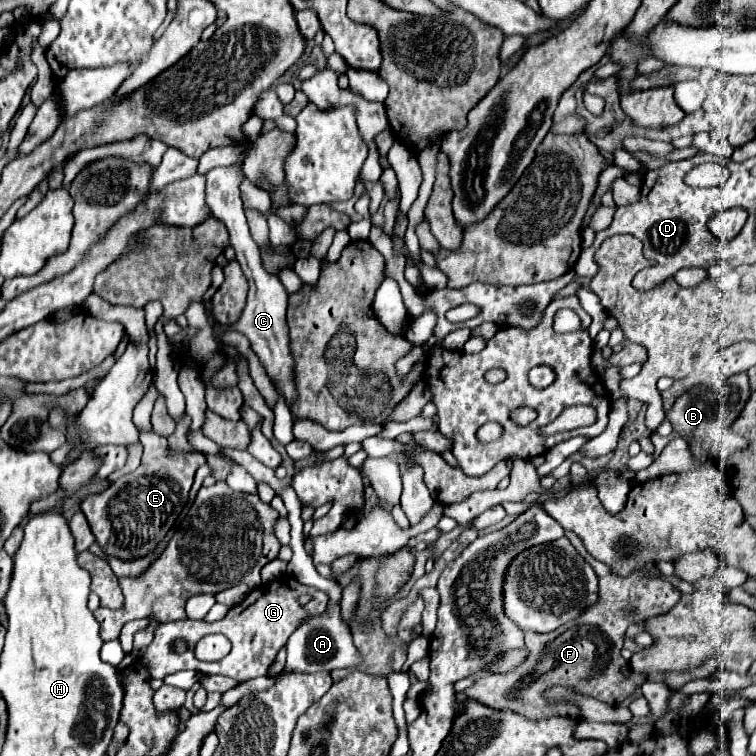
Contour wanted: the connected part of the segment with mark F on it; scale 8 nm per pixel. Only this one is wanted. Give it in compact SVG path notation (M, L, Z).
M565 531L565 535L573 543L573 547L581 553L581 557L585 557L585 561L595 569L599 579L599 603L587 609L579 619L569 621L551 633L539 635L527 631L525 645L529 649L529 655L521 665L517 665L517 669L505 675L479 677L477 685L467 689L467 695L471 699L477 699L481 705L487 705L491 709L509 709L531 721L555 715L579 721L581 713L577 705L549 703L543 697L545 689L563 685L581 695L595 697L607 705L619 705L625 697L629 697L637 689L637 679L643 679L643 675L633 673L627 661L621 657L626 631L629 626L643 621L645 617L667 613L679 601L681 593L671 583L647 577L643 573L631 573L627 577L619 577L617 573L611 571L611 567L595 561L575 533Z

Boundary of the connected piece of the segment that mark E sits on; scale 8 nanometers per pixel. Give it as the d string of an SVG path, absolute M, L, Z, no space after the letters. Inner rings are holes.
M153 429L139 431L139 443L143 445L143 457L137 471L119 477L103 493L81 501L81 511L91 525L95 541L107 555L121 559L143 557L157 547L157 541L167 535L181 513L181 505L187 503L195 471L207 461L199 451L183 453L171 449L167 439Z

